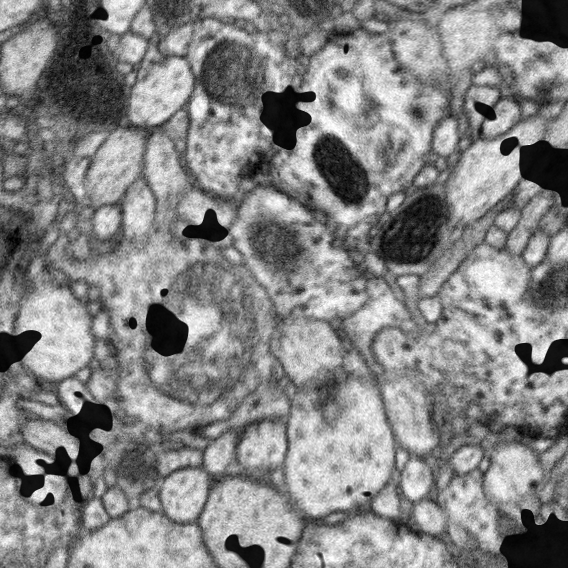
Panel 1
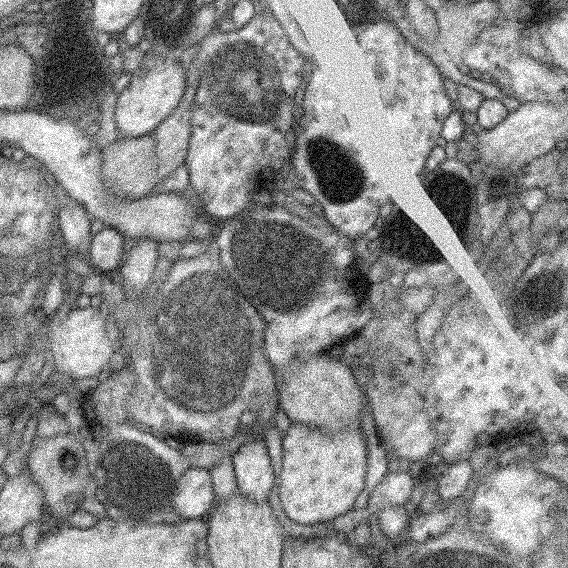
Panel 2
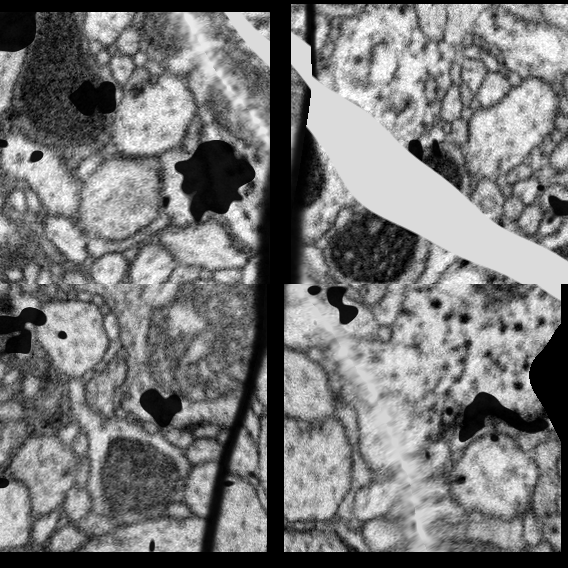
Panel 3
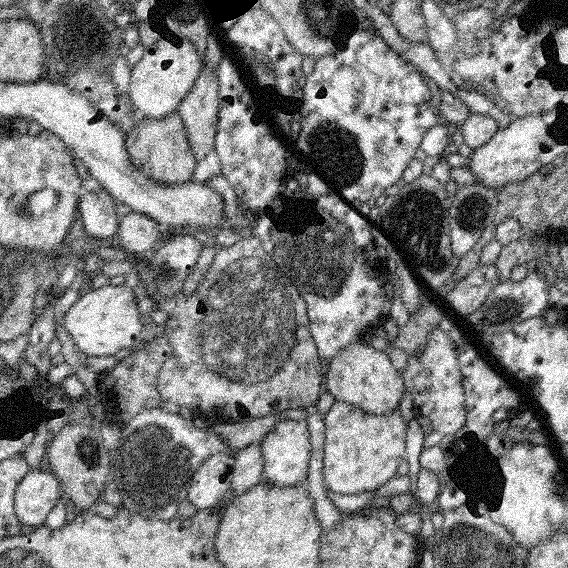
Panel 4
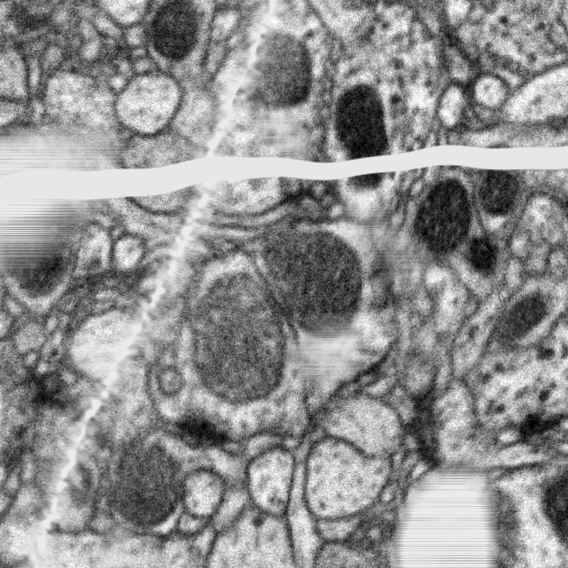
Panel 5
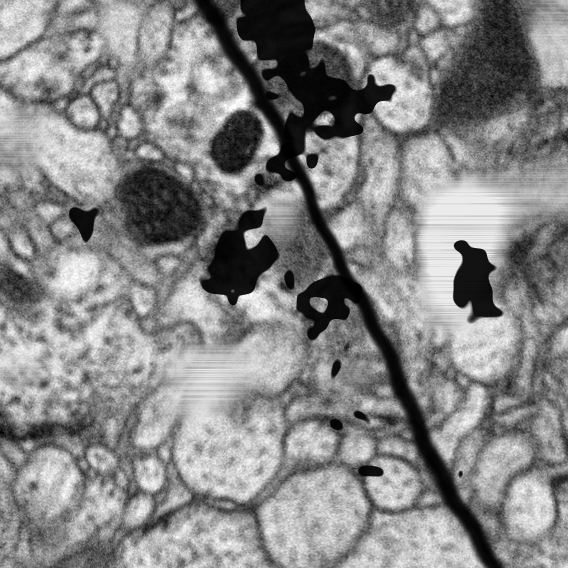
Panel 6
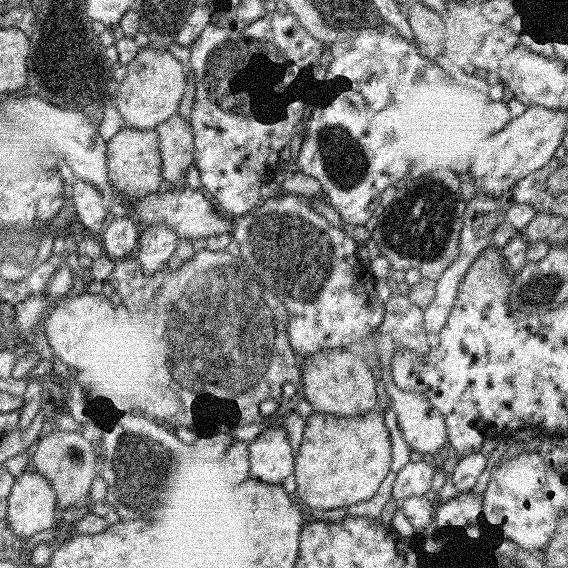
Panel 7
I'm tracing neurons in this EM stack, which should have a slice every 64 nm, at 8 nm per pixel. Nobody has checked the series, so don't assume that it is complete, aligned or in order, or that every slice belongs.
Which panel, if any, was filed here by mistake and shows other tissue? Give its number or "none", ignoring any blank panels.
none

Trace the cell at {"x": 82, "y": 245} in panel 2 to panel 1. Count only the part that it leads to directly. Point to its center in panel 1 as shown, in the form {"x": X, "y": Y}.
{"x": 75, "y": 169}

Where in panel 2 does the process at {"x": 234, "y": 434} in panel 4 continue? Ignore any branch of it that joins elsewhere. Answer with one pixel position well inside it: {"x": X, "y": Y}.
{"x": 203, "y": 456}

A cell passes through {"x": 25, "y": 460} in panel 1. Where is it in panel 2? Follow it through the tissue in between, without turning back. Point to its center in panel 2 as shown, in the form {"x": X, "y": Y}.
{"x": 20, "y": 502}

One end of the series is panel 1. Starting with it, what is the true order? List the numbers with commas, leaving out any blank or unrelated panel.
1, 6, 3, 7, 2, 4, 5

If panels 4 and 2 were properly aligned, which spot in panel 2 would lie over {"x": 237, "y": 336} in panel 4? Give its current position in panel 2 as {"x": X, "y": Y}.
{"x": 192, "y": 366}

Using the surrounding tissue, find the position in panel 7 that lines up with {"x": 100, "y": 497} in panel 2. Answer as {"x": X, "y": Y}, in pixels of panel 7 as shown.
{"x": 110, "y": 499}

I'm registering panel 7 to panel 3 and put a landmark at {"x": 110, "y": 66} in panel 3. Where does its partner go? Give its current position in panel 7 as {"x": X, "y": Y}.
{"x": 112, "y": 46}

